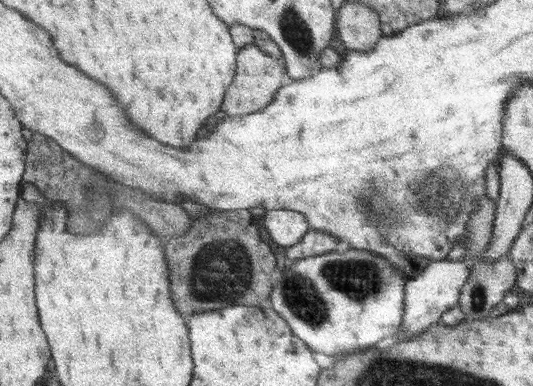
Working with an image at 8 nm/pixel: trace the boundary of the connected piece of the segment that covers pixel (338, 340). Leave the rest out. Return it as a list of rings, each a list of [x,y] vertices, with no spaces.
[[[350,247],[345,252],[330,252],[289,262],[288,269],[280,273],[271,294],[271,305],[290,329],[314,352],[336,356],[356,353],[364,347],[374,347],[386,337],[396,336],[402,328],[405,315],[408,277],[398,270],[388,258],[378,252]]]

